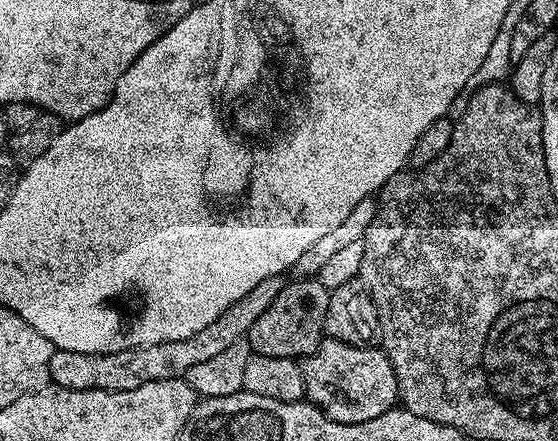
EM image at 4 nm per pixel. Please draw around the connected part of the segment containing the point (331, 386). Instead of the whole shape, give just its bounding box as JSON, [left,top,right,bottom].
[301,337,399,423]

